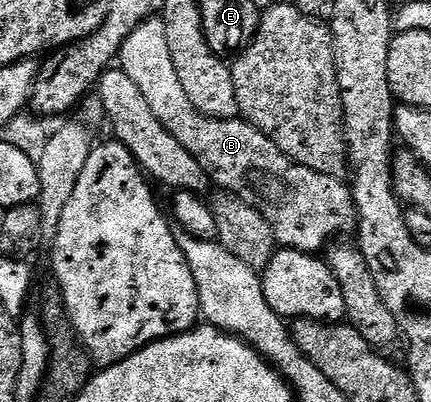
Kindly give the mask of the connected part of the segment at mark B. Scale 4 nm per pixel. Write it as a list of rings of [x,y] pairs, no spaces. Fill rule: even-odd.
[[[164,19],[144,20],[135,30],[135,34],[131,34],[127,42],[123,42],[119,68],[127,74],[127,78],[131,78],[131,82],[135,82],[135,86],[139,86],[143,98],[147,98],[151,110],[155,113],[155,118],[159,118],[159,122],[163,122],[163,126],[167,126],[167,130],[171,130],[171,134],[179,138],[182,146],[187,146],[187,150],[195,154],[199,166],[203,166],[210,181],[218,189],[230,192],[248,206],[253,206],[270,223],[276,243],[281,248],[294,248],[300,252],[317,254],[330,243],[331,238],[340,237],[337,236],[340,232],[354,231],[357,223],[357,207],[353,204],[350,185],[344,179],[319,174],[315,170],[307,170],[305,166],[299,166],[290,156],[284,156],[279,146],[271,142],[271,138],[267,138],[246,120],[240,118],[216,120],[210,116],[204,116],[202,112],[195,110],[195,106],[191,106],[191,98],[187,98],[187,90],[183,90],[183,82],[179,82],[173,55],[167,46]]]

